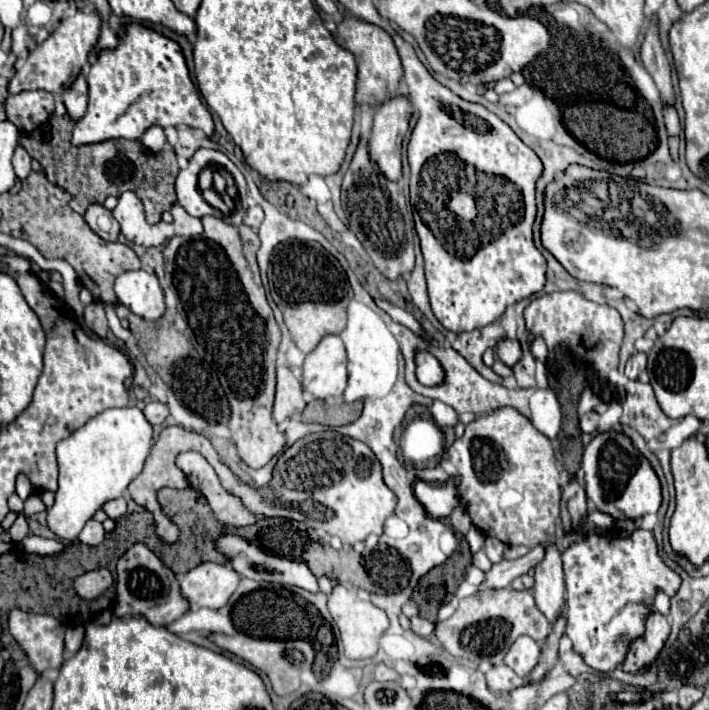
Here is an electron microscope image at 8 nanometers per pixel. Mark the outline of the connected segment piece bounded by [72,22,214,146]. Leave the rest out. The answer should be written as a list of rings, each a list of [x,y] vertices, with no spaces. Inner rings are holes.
[[[136,22],[128,24],[126,34],[120,38],[118,48],[102,50],[98,54],[96,64],[92,64],[86,70],[86,80],[90,86],[88,110],[74,124],[74,132],[72,132],[74,146],[98,144],[116,138],[140,140],[140,136],[150,126],[168,128],[168,126],[186,124],[192,128],[202,128],[206,136],[214,134],[212,114],[202,104],[200,94],[194,82],[190,80],[190,72],[180,52],[180,46],[174,40],[160,36],[152,28],[146,28]],[[102,88],[108,92],[104,92],[104,96],[102,92],[94,96],[94,90],[102,90]],[[122,106],[128,106],[124,114],[122,114]]]

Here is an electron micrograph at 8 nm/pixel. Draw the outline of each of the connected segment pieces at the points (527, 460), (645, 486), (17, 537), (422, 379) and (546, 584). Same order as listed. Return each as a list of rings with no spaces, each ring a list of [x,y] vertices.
[[[508,406],[482,414],[466,426],[464,434],[456,438],[446,452],[460,476],[458,490],[462,506],[478,530],[498,538],[504,544],[522,544],[528,548],[540,544],[540,536],[544,536],[544,532],[554,536],[556,524],[560,524],[560,472],[554,462],[550,440],[540,434],[526,416]]]
[[[618,432],[598,434],[584,448],[584,490],[590,508],[612,516],[614,520],[636,520],[646,514],[658,512],[662,504],[662,492],[656,472],[650,462],[632,446],[632,442]]]
[[[18,514],[18,516],[16,516],[16,520],[14,520],[12,528],[8,530],[8,534],[10,534],[12,542],[16,542],[16,544],[28,534],[28,522],[26,522],[26,516],[24,516],[24,514]]]
[[[416,350],[414,360],[416,360],[416,378],[420,384],[438,386],[444,382],[446,376],[444,368],[434,354],[430,354],[428,350]]]
[[[550,540],[542,542],[546,548],[544,560],[536,566],[536,584],[534,584],[534,598],[538,608],[544,616],[552,622],[564,608],[564,570],[562,570],[562,550],[552,544]]]

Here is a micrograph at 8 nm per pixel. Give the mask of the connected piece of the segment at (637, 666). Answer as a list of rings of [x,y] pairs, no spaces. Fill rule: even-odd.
[[[650,610],[646,616],[644,636],[630,642],[626,658],[622,662],[624,672],[638,672],[656,660],[660,648],[664,646],[670,634],[670,620],[658,610]]]

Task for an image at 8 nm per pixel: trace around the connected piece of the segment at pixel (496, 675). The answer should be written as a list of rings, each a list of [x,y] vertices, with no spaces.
[[[504,664],[494,666],[492,670],[488,670],[486,680],[488,680],[488,686],[492,690],[504,690],[504,692],[510,692],[510,690],[514,690],[514,688],[524,684],[524,680],[512,668],[508,668]]]

